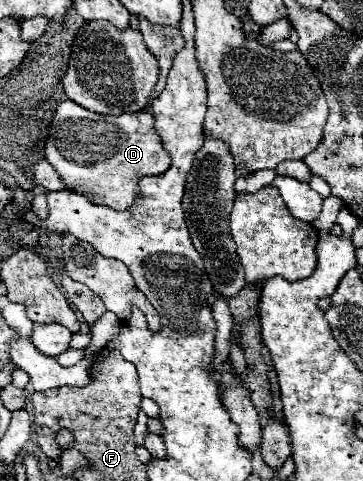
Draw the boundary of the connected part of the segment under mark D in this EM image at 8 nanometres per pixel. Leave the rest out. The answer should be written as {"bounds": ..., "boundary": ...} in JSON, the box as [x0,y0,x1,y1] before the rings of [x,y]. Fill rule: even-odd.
{"bounds":[43,101,171,209],"boundary":[[[61,101],[53,113],[51,129],[49,129],[49,139],[47,145],[43,147],[45,159],[55,167],[59,177],[65,181],[67,189],[85,195],[91,203],[95,205],[107,205],[113,209],[129,209],[133,199],[137,197],[137,181],[143,175],[161,175],[169,169],[171,159],[167,157],[159,135],[155,133],[153,127],[153,115],[147,111],[137,111],[137,113],[123,113],[119,117],[109,117],[109,115],[95,115],[73,101]]]}

